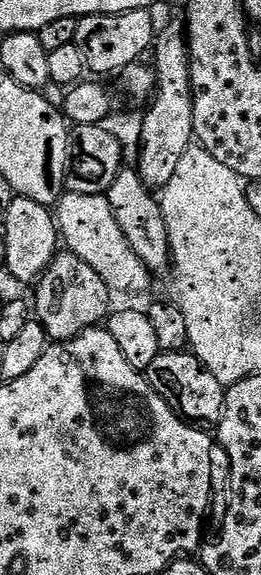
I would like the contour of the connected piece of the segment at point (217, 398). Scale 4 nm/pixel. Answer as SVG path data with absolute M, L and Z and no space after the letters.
M168 351L161 353L146 369L146 377L149 385L169 405L188 423L200 429L218 428L223 416L223 396L225 385L205 369L205 365L197 356L187 351Z

